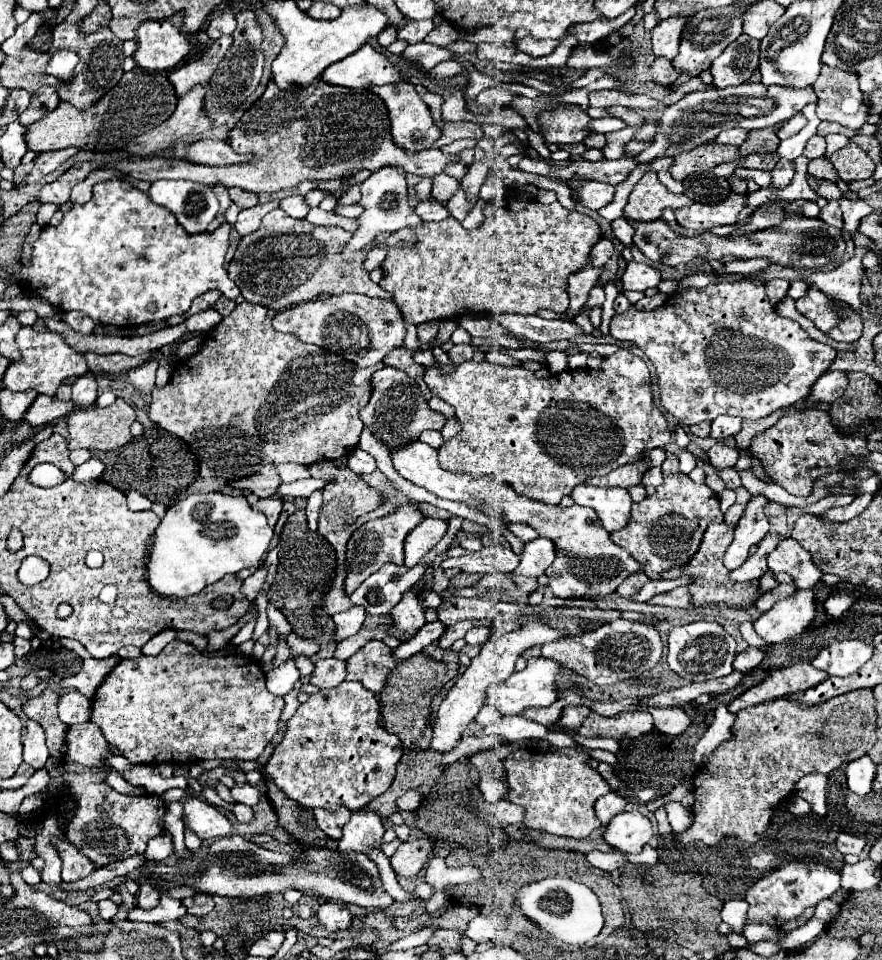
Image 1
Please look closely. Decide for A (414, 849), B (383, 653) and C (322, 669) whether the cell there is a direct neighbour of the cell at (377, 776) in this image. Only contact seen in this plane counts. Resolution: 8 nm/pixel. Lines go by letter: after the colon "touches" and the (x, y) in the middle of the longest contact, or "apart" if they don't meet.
A: apart
B: touches (363, 686)
C: touches (334, 686)

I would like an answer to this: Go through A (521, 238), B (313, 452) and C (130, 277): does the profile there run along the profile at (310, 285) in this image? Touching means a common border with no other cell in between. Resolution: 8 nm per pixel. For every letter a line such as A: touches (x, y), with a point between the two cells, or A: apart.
A: touches (385, 290)
B: touches (257, 304)
C: touches (233, 281)

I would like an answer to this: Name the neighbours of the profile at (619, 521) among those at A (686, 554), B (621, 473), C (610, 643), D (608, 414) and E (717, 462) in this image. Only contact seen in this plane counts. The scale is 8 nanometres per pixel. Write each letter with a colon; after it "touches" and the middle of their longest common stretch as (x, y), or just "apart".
A: touches (628, 522)
B: touches (608, 486)
C: apart
D: touches (578, 484)
E: apart

